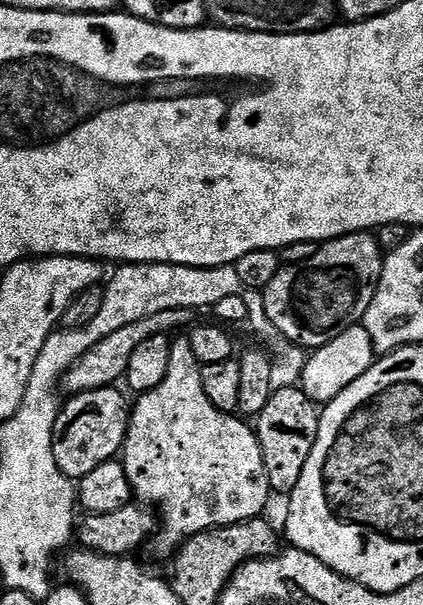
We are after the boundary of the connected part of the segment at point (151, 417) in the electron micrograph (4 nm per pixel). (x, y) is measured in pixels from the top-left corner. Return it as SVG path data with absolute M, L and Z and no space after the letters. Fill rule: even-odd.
M216 326L196 333L192 344L188 340L174 341L166 357L168 369L164 380L157 388L143 393L131 409L123 444L128 450L122 458L128 462L125 472L131 472L128 477L131 491L137 497L140 495L145 505L154 506L158 513L158 527L150 545L160 556L171 557L185 540L191 540L202 532L255 520L268 504L270 489L258 436L249 425L247 428L243 424L243 419L212 405L203 386L202 364L223 363L230 360L233 354L229 336Z

